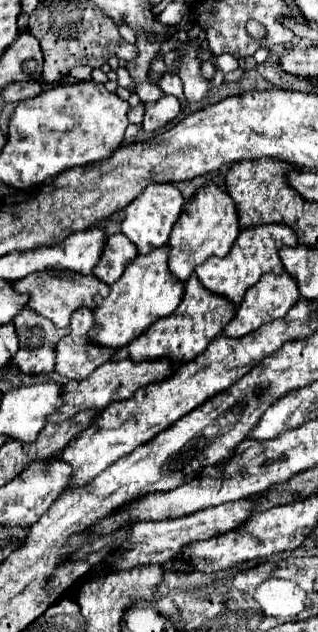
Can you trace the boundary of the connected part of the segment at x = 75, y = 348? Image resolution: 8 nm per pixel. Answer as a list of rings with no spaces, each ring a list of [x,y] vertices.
[[[78,308],[70,318],[70,334],[56,344],[56,366],[54,370],[68,380],[84,380],[102,362],[114,358],[116,350],[88,346],[86,332],[94,326],[92,312]]]

